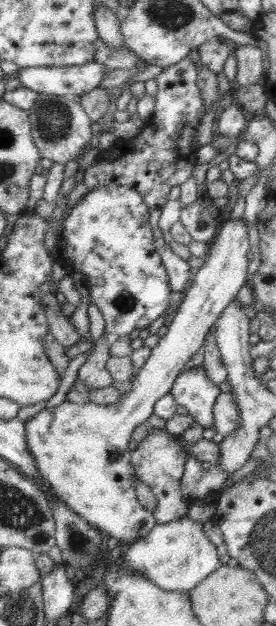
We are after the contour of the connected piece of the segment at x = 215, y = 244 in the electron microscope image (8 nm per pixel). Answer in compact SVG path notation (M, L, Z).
M242 218L223 222L220 233L209 243L208 258L173 311L168 333L137 370L129 393L110 406L63 402L54 409L42 409L25 423L30 453L53 493L91 526L125 546L148 536L157 524L154 514L140 505L136 497L137 479L128 447L132 431L141 423L147 423L156 403L171 393L176 377L204 345L210 328L224 309L237 300L241 287L249 284L250 261L248 230Z

